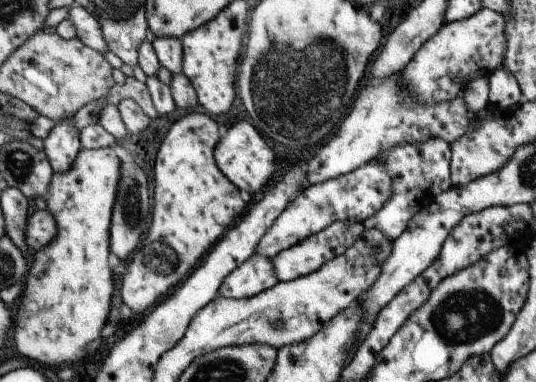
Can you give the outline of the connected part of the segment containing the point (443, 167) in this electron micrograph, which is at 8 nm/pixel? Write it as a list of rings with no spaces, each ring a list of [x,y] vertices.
[[[429,138],[420,142],[401,142],[382,151],[375,161],[384,167],[390,179],[391,193],[383,205],[361,222],[361,229],[378,229],[390,240],[397,239],[407,222],[428,205],[433,197],[447,191],[450,182],[450,144],[441,138]]]

